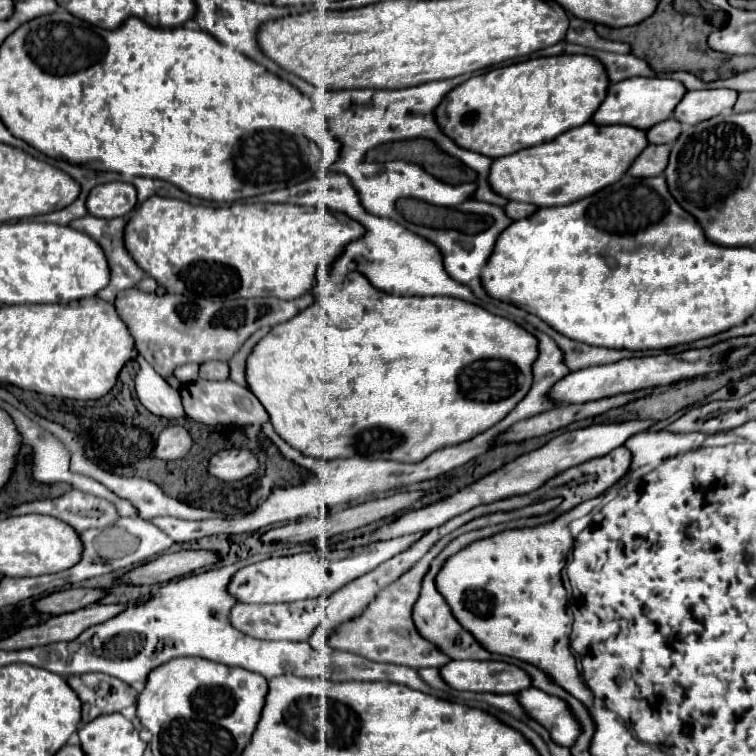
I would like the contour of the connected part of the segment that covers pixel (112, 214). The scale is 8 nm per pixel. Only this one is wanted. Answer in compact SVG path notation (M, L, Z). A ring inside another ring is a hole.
M108 182L94 186L86 208L92 216L98 218L116 218L128 216L136 206L136 188L128 182Z

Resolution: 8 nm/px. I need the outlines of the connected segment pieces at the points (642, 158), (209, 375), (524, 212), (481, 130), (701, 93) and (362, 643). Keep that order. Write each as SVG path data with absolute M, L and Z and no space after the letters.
M650 144L646 150L634 160L628 174L636 178L650 178L656 174L664 174L664 166L668 166L668 154L672 146L670 144Z
M204 362L200 366L200 378L204 378L204 380L228 380L230 368L226 362Z
M508 202L504 212L512 218L512 220L522 220L528 218L530 214L534 214L534 210L538 210L538 206L532 206L528 202Z
M562 54L494 68L456 86L436 108L436 120L462 148L488 158L544 144L592 120L608 94L608 74L594 56Z
M730 88L692 90L692 92L686 92L682 102L676 106L674 118L684 124L698 124L722 114L722 110L732 110L736 104L736 98L738 98L738 92Z
M516 510L516 512L498 512L498 514L488 514L488 516L480 516L464 526L460 526L458 530L454 530L450 536L444 536L440 538L432 548L430 552L420 560L416 562L414 568L410 568L404 576L400 576L396 582L392 582L388 588L384 588L380 592L380 596L364 610L364 614L360 618L354 618L350 622L344 622L328 640L326 640L326 634L322 630L318 630L312 640L308 640L314 648L322 648L322 646L332 646L336 650L346 650L346 652L356 652L356 654L362 654L364 658L368 660L374 660L374 662L390 662L390 664L404 664L408 668L426 668L426 666L436 666L436 668L442 668L444 664L450 662L450 658L432 642L428 642L426 638L422 638L414 626L414 620L412 620L412 608L416 604L416 598L420 596L420 588L422 588L422 578L424 574L428 572L428 566L432 562L432 558L436 558L436 554L440 554L440 550L452 542L452 538L458 538L460 534L466 534L468 530L480 530L484 526L494 526L494 524L502 524L502 522L510 522L510 520L516 520L520 518L520 512L522 510Z

